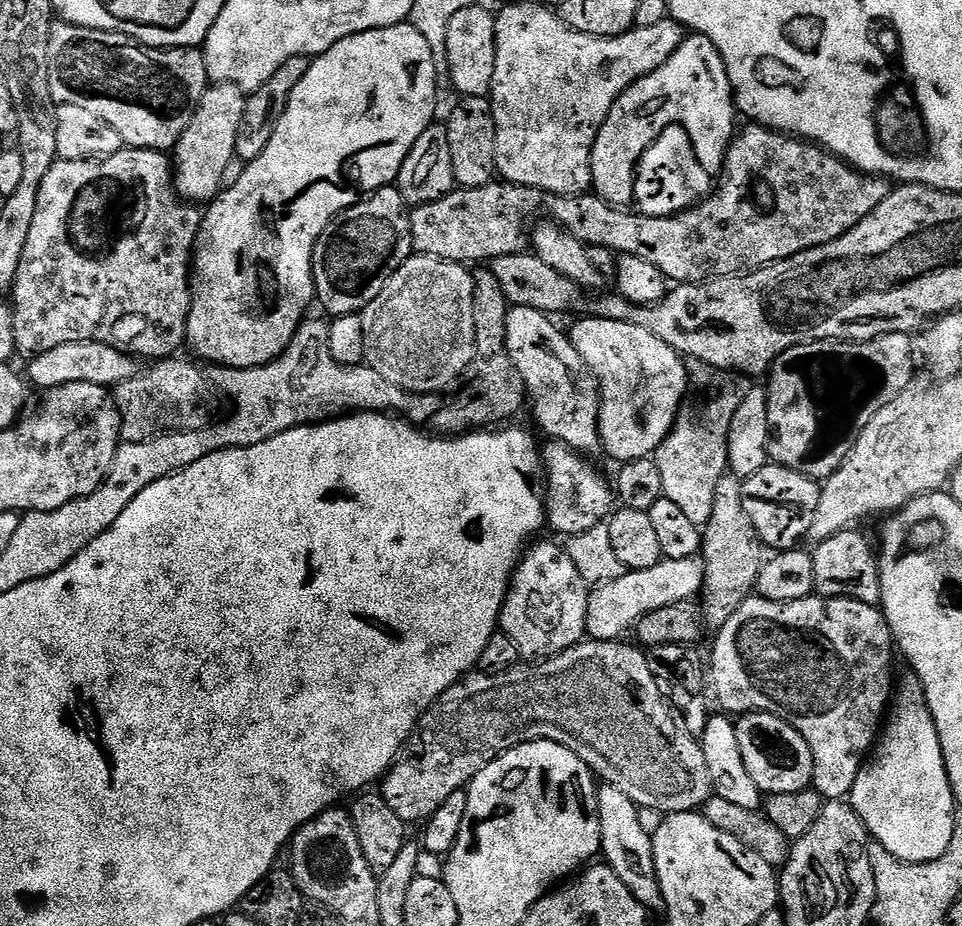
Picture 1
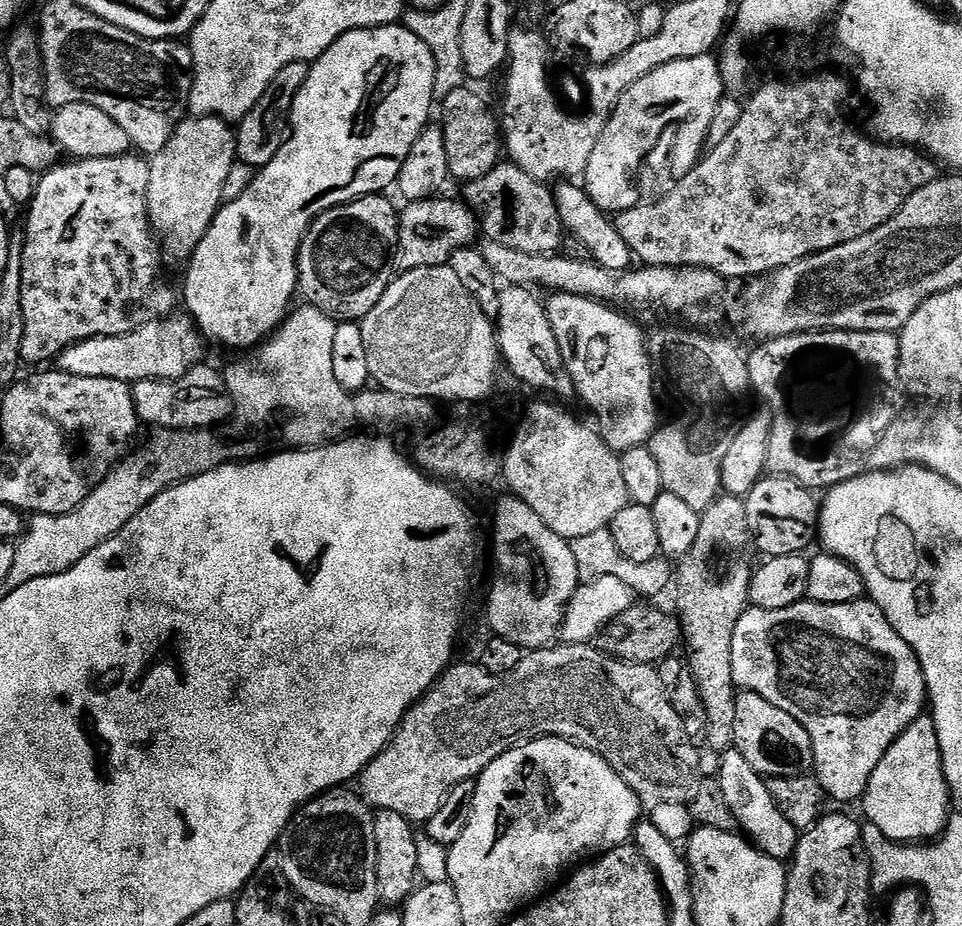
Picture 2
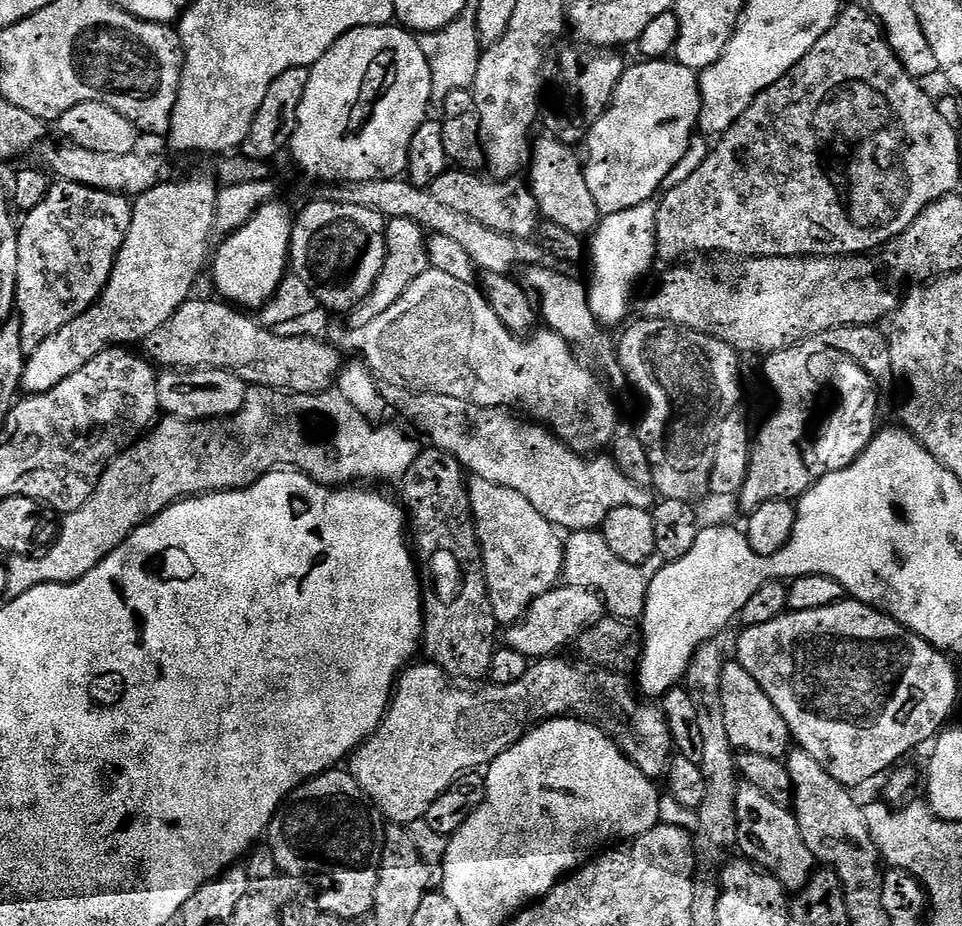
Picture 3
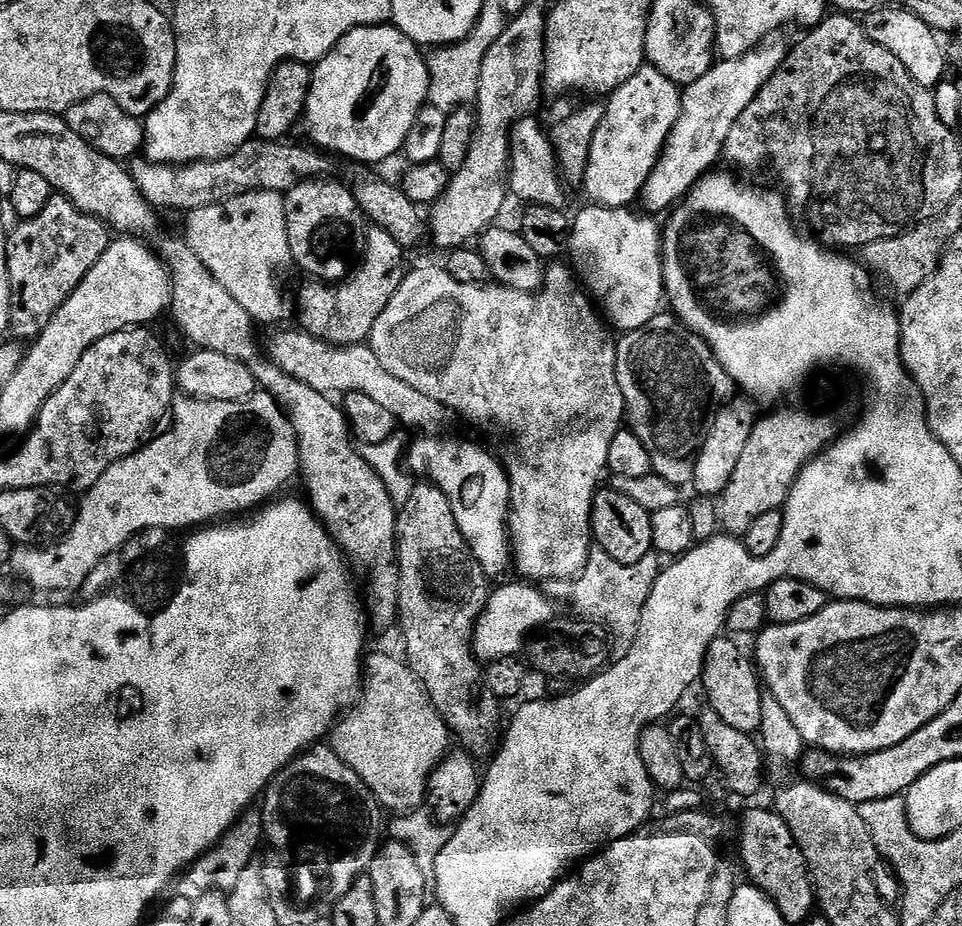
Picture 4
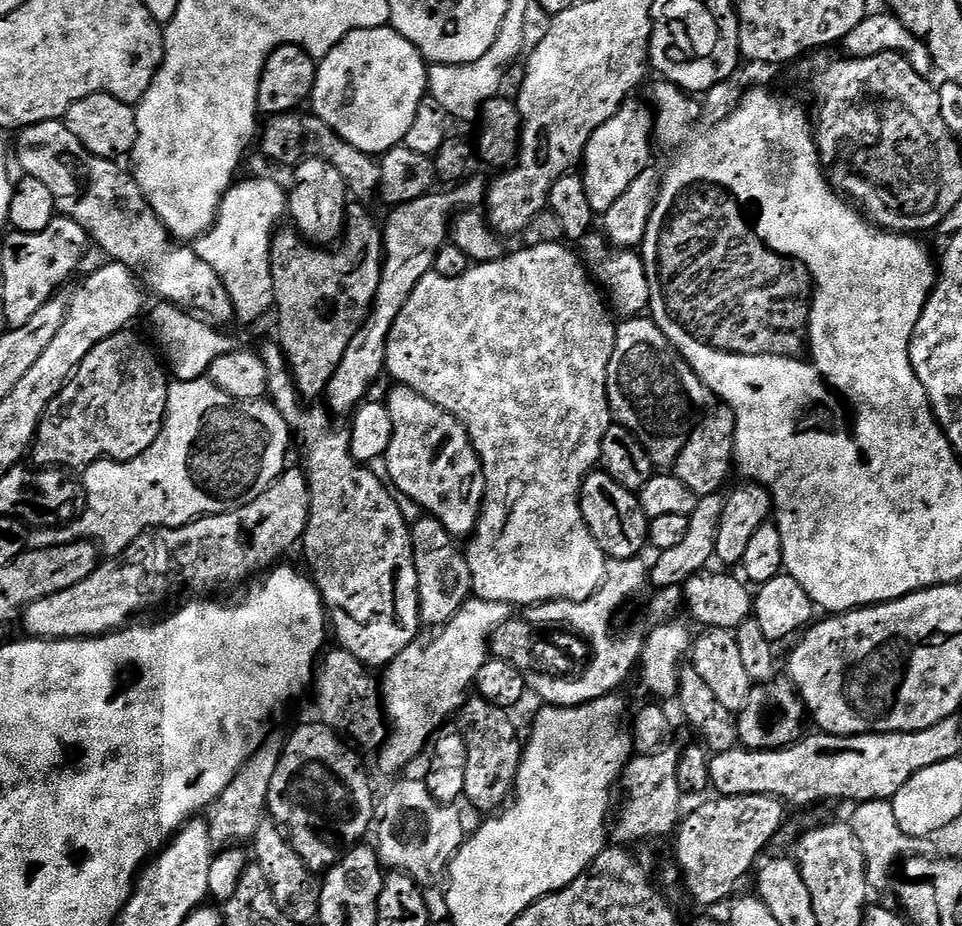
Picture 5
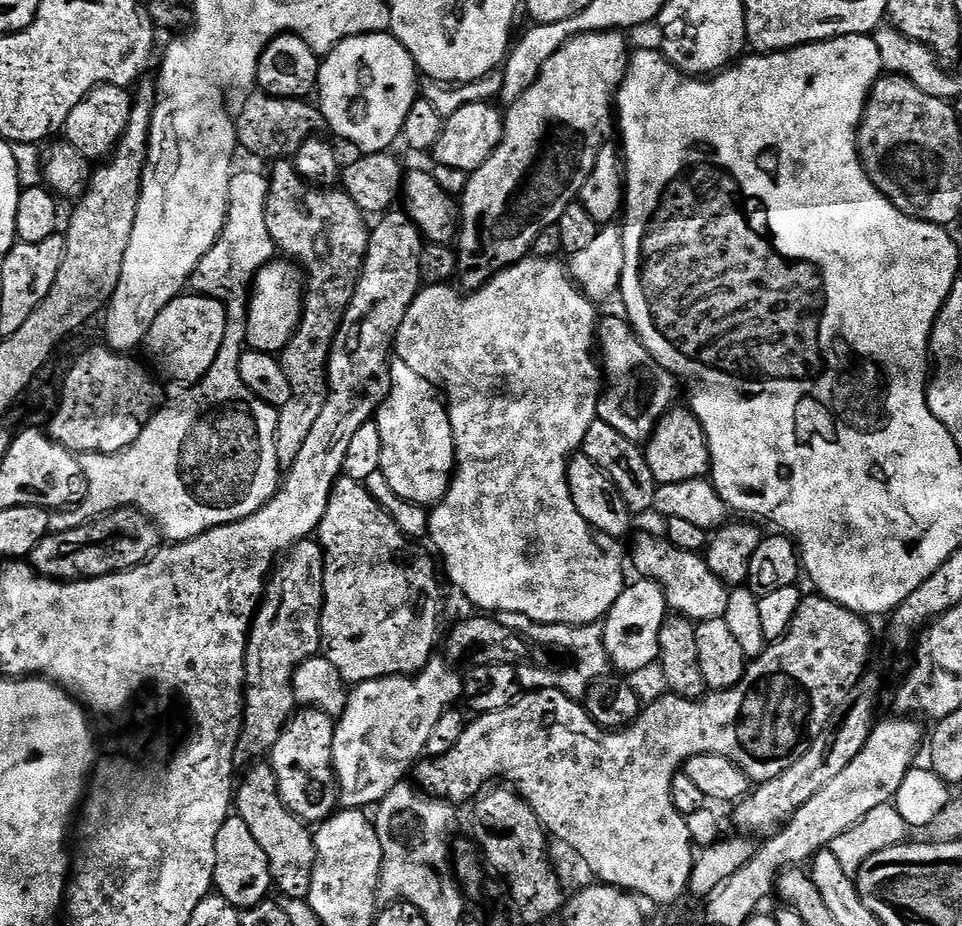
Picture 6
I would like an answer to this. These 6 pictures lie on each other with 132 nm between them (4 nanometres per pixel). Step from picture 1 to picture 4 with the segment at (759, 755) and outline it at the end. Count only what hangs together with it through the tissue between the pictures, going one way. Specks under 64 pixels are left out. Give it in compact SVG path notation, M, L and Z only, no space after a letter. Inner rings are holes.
M722 634L708 647L702 673L702 685L704 684L704 692L708 695L707 707L716 712L718 718L722 718L722 722L726 722L726 726L730 726L742 734L756 734L759 733L762 722L762 680L749 653L747 656L735 643L739 644L731 635Z

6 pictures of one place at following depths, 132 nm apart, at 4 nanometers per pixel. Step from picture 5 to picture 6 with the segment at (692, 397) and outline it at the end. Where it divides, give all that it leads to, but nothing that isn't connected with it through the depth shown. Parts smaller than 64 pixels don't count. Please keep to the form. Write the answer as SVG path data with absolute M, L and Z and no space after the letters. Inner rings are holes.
M623 315L608 316L598 324L598 356L602 361L602 380L606 385L606 392L616 400L629 404L629 408L601 407L599 419L606 421L618 434L622 434L634 444L643 445L651 439L660 420L667 412L677 407L676 384L677 377L671 376L662 367L655 369L656 376L652 373L654 361L652 356L642 346L642 342L636 337L636 331Z

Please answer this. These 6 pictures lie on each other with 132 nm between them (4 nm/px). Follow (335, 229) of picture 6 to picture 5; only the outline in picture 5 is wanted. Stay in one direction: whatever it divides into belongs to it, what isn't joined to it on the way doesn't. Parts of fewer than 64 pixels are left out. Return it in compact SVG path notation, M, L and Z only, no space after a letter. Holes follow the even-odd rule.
M353 203L347 218L344 219L342 245L329 250L324 246L313 246L295 230L277 231L272 237L270 250L270 266L273 276L274 316L280 327L278 343L284 357L288 359L288 369L292 372L292 380L301 397L308 402L325 395L328 383L342 362L342 354L346 354L346 346L350 346L350 338L358 334L358 330L368 317L374 298L378 294L378 282L384 269L384 237L381 225L367 212L365 205Z

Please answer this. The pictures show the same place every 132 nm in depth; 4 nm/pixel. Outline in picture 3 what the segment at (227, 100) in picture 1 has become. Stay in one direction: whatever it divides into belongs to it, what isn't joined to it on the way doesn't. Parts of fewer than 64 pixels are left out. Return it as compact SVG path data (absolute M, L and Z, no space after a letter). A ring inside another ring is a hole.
M172 180L169 184L155 184L148 192L135 197L130 230L126 230L126 238L118 250L112 273L100 297L82 315L74 318L74 322L66 322L66 326L62 326L58 334L50 334L50 338L46 338L46 342L42 342L38 350L27 353L20 382L21 389L27 395L41 396L43 392L48 392L58 386L58 382L70 378L70 374L78 374L78 370L82 370L86 362L90 362L107 348L139 345L190 299L193 295L192 287L195 286L200 271L203 268L205 271L206 261L210 256L208 239L214 236L214 210L218 188L215 183L212 184L207 184L204 180Z

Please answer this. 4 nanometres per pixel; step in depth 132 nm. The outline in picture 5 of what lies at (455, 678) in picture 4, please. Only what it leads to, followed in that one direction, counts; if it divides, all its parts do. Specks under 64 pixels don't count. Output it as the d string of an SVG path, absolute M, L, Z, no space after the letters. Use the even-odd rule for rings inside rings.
M421 515L421 520L411 525L414 566L418 570L418 598L420 599L420 623L447 624L454 614L473 595L472 575L463 551L456 549L457 541L433 516ZM479 698L465 703L459 709L458 730L466 742L466 786L463 799L476 808L485 808L492 814L509 803L516 787L516 775L520 769L521 737L516 737L516 724L503 708Z

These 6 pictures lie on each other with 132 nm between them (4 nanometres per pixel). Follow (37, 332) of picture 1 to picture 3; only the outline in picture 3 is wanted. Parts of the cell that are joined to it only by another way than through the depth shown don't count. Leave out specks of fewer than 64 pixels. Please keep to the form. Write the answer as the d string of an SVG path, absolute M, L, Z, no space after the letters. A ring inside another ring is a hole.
M62 180L53 183L46 198L38 202L38 206L34 206L34 210L30 210L23 219L19 221L16 233L18 274L14 312L20 322L22 350L27 354L38 350L38 346L42 346L50 334L58 334L66 322L74 322L74 318L82 315L100 297L112 273L118 250L126 238L126 230L130 230L132 204L127 196Z

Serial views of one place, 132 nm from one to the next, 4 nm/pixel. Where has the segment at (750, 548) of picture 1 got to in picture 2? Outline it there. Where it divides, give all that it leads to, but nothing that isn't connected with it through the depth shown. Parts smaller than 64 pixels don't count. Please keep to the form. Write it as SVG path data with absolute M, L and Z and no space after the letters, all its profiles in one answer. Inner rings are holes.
M721 495L701 513L697 541L674 570L675 611L680 622L684 651L688 654L686 663L699 686L698 699L704 708L704 740L718 754L731 749L735 743L734 721L738 690L733 682L731 655L734 626L738 624L744 611L747 611L750 602L749 584L753 569L746 564L732 564L724 576L716 579L711 573L710 562L718 552L736 552L747 543L749 545L750 541L751 532L743 499Z

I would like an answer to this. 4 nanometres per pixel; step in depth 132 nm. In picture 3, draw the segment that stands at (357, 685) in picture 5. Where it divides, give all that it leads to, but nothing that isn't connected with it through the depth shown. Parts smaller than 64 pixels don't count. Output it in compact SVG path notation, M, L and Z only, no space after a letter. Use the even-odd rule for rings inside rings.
M541 658L529 663L528 672L522 674L522 678L518 678L518 682L510 682L510 686L498 686L491 682L484 682L479 686L472 687L461 686L459 683L453 682L436 664L431 662L423 662L424 664L419 664L419 662L413 663L400 673L394 685L392 698L388 701L388 710L384 713L382 722L376 728L376 733L372 735L370 739L364 741L364 743L352 753L346 764L347 772L352 775L354 782L358 782L358 786L362 789L365 796L368 797L373 809L375 809L381 817L383 817L382 815L385 816L385 821L407 826L413 824L415 820L422 820L426 814L426 810L430 810L430 806L434 804L438 797L442 795L455 780L460 779L461 776L468 775L468 773L473 770L480 770L487 765L493 764L506 750L510 750L510 746L514 746L523 738L524 733L528 731L530 725L543 724L546 720L557 720L559 716L570 716L577 720L586 720L598 725L598 727L620 747L622 754L626 754L626 758L630 758L630 762L634 762L634 766L638 766L638 770L642 770L642 774L649 776L653 782L659 781L659 776L661 779L661 777L667 773L668 765L671 764L674 759L672 735L668 729L668 724L664 721L663 711L661 711L657 705L656 708L652 705L655 703L642 698L641 693L634 687L633 681L632 684L628 681L629 677L627 675L619 672L611 672L605 668L596 668L594 665L581 662L576 658L573 658L573 660L560 659L561 658Z

